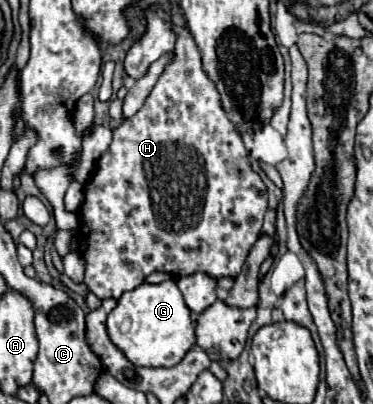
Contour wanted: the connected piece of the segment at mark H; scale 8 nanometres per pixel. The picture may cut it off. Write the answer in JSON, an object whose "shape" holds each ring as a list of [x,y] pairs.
{"shape":[[[173,26],[175,34],[177,34],[177,46],[173,50],[173,62],[165,68],[165,72],[161,74],[161,78],[157,80],[155,88],[151,90],[151,94],[147,96],[143,108],[131,116],[131,118],[123,118],[123,122],[119,126],[113,128],[113,142],[107,148],[107,152],[97,160],[93,174],[89,176],[89,180],[83,186],[83,204],[77,212],[79,216],[79,230],[77,230],[77,246],[81,250],[81,256],[85,260],[85,284],[87,288],[101,300],[105,298],[119,298],[125,290],[133,290],[133,286],[139,286],[151,272],[161,270],[161,272],[169,272],[175,278],[181,278],[181,274],[193,274],[193,270],[205,270],[207,274],[213,274],[215,278],[221,276],[237,276],[241,272],[241,266],[253,246],[253,242],[257,242],[259,234],[261,234],[261,224],[263,224],[263,216],[267,212],[267,192],[265,192],[265,184],[259,178],[259,174],[253,172],[249,158],[247,158],[247,150],[245,144],[241,140],[241,134],[237,132],[235,124],[227,118],[227,112],[221,106],[221,96],[217,92],[217,88],[213,86],[213,82],[209,80],[203,62],[201,62],[201,54],[191,38],[191,34],[185,28]]]}

